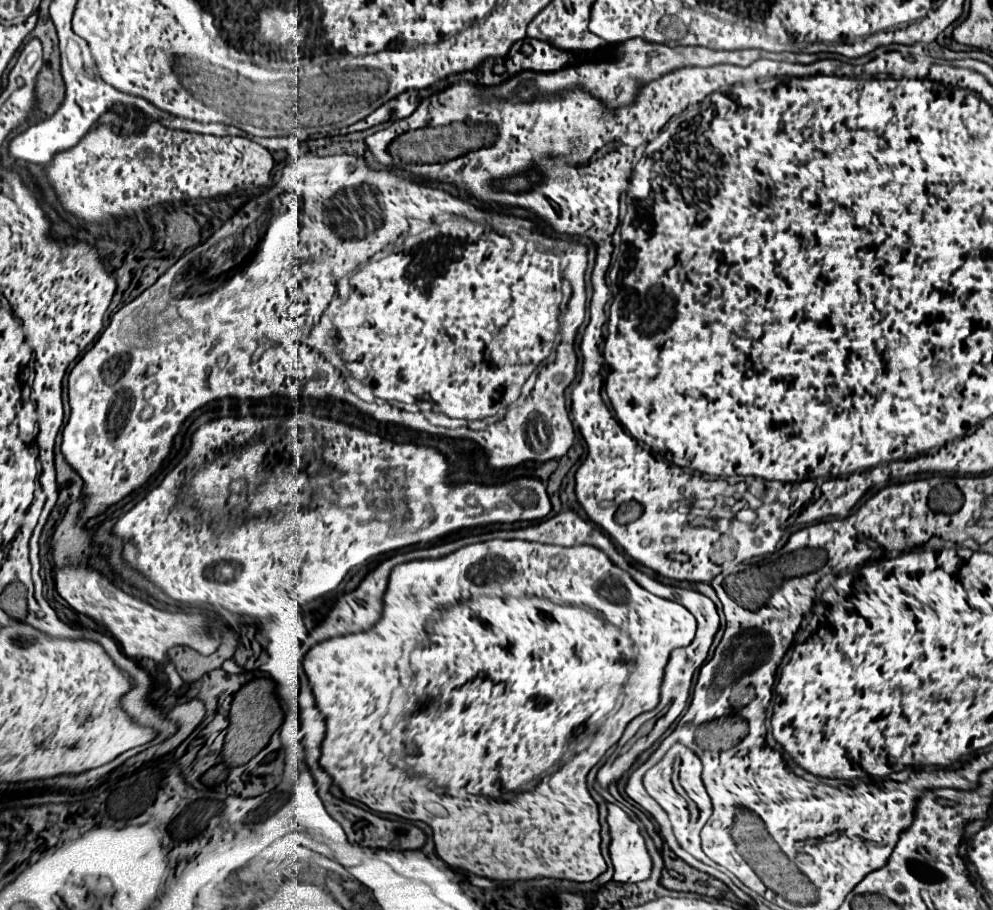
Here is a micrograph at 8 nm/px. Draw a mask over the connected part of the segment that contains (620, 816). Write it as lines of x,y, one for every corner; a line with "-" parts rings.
609,804
609,828
611,828
611,860
615,866
615,882
637,884
651,876
653,860
647,852
639,826
615,804

